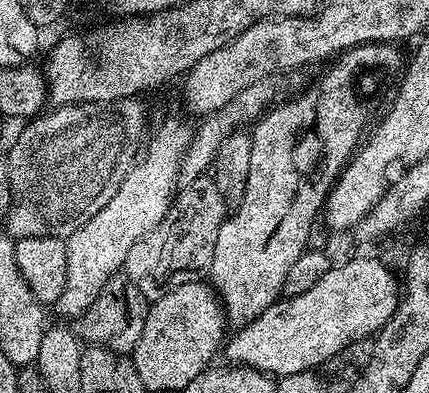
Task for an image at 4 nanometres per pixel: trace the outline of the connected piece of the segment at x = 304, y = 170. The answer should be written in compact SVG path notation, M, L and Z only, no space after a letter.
M367 42L364 46L343 51L316 82L304 88L303 94L287 98L284 102L276 101L254 123L250 131L252 152L248 176L243 181L243 195L238 205L223 219L217 232L217 248L213 248L213 264L209 271L210 285L223 301L223 311L232 327L247 326L261 316L265 308L280 301L289 268L293 268L297 256L308 249L315 213L324 209L336 178L350 162L351 155L360 145L361 135L368 129L367 121L379 98L379 85L404 69L405 54L403 58L399 49L398 45L389 42Z

